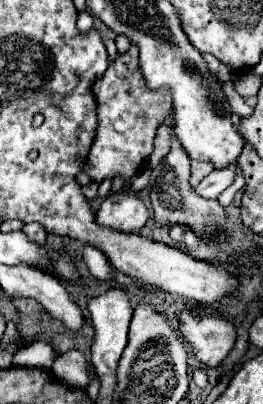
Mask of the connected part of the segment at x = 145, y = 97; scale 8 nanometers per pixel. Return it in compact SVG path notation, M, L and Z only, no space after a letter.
M134 45L126 55L118 55L118 59L110 63L104 77L94 83L92 91L98 101L98 131L84 171L98 183L106 177L112 179L118 173L128 181L142 169L144 157L148 157L154 149L156 129L172 111L170 93L150 91L146 87L144 77L138 71L138 49Z

